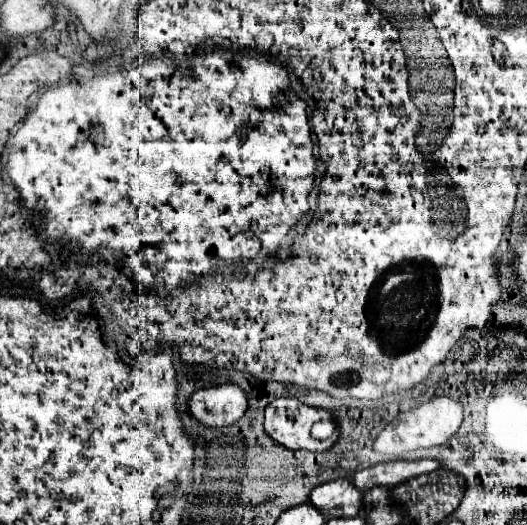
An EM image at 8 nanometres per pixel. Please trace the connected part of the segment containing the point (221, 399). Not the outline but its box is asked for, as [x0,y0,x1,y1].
[188,385,246,427]

